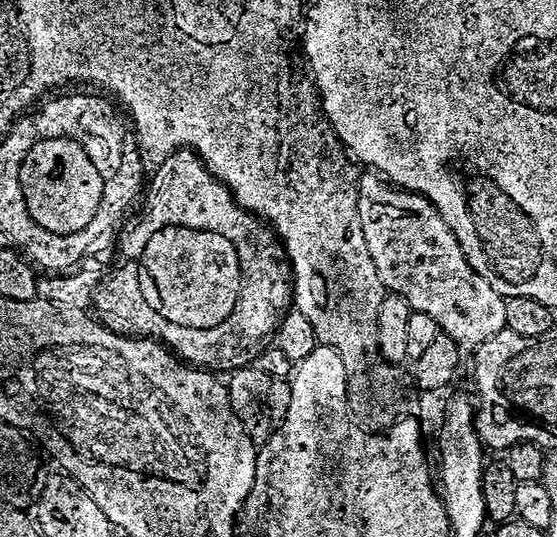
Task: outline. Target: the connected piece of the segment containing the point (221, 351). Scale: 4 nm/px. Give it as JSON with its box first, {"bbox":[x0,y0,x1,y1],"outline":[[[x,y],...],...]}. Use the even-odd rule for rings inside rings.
{"bbox":[91,262,295,370],"outline":[[[133,262],[122,265],[114,276],[113,273],[106,275],[105,281],[95,290],[91,308],[96,319],[104,328],[110,328],[120,336],[152,338],[180,357],[184,363],[202,370],[229,370],[238,361],[248,361],[245,359],[254,355],[253,347],[261,343],[264,345],[264,340],[276,333],[295,300],[293,284],[257,284],[257,276],[253,276],[253,264],[241,264],[241,296],[231,315],[219,322],[219,326],[210,328],[179,326],[179,322],[167,322],[167,318],[159,316],[155,306],[143,298],[141,288],[133,288],[133,280],[139,271],[138,265]]]}

